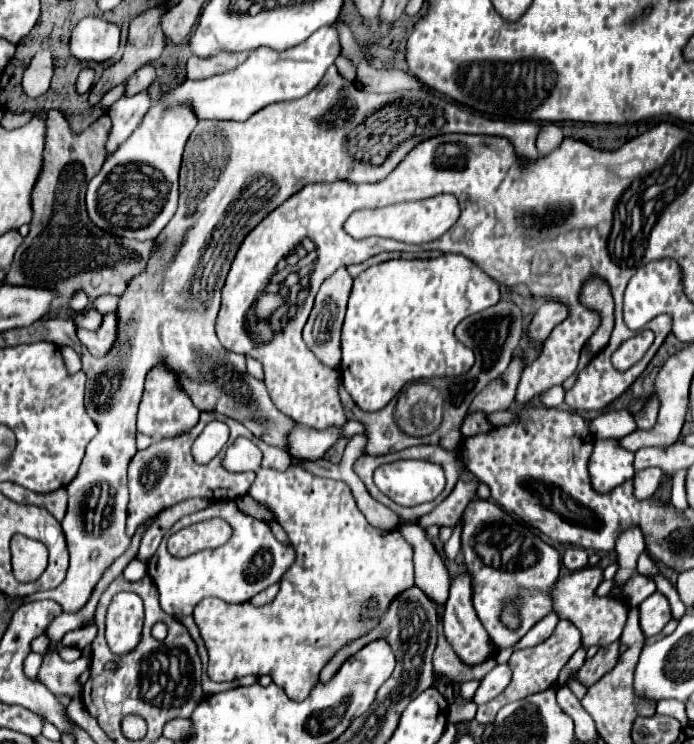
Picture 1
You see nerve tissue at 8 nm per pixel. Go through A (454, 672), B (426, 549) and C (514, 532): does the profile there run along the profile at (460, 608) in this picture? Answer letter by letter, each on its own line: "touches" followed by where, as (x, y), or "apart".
A: touches (458, 655)
B: touches (448, 593)
C: touches (475, 610)

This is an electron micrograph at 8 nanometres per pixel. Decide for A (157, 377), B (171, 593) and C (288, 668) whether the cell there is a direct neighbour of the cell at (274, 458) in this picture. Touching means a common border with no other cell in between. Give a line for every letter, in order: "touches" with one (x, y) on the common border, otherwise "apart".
A: touches (181, 434)
B: touches (223, 499)
C: touches (277, 469)

